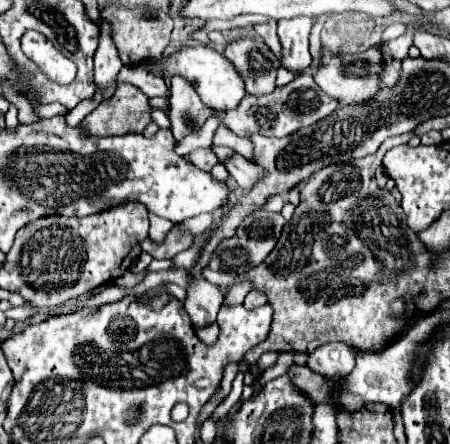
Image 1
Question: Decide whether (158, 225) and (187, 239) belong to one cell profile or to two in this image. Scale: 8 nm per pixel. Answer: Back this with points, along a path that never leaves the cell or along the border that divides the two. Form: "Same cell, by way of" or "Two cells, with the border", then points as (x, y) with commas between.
Two cells, with the border (149, 236), (152, 238), (153, 242), (157, 242), (157, 244), (160, 244), (161, 242), (165, 241), (168, 231), (172, 229), (173, 224)

